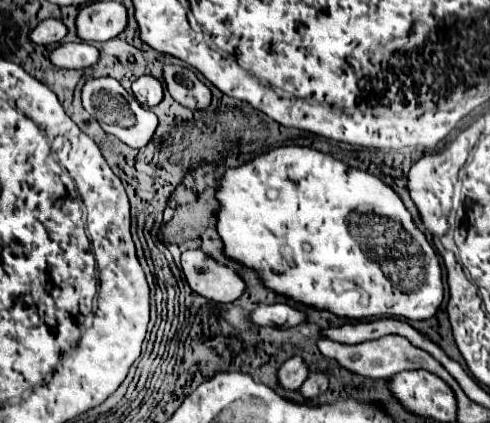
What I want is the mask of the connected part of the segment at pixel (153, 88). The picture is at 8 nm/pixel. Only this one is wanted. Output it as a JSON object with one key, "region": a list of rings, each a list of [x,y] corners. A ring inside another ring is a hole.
{"region":[[[149,75],[139,77],[133,83],[131,91],[133,91],[133,97],[137,97],[137,101],[141,101],[141,105],[145,105],[145,107],[155,107],[163,99],[161,81],[155,79],[155,77],[149,77]]]}

